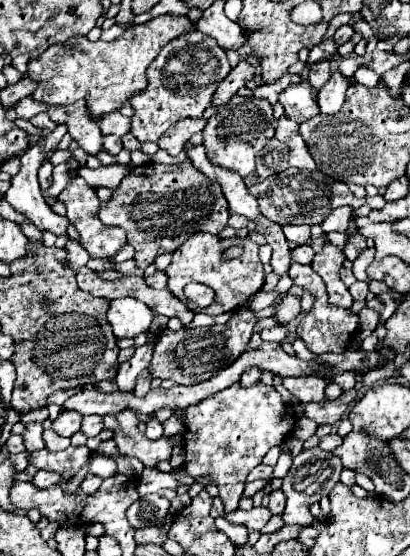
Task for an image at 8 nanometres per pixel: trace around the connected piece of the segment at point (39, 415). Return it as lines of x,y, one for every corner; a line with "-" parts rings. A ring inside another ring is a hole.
46,407
30,411
29,413
23,414
22,417
20,417
20,421
24,425
28,425
30,421
40,421
40,423
42,423
44,419
48,419
48,409
46,409

